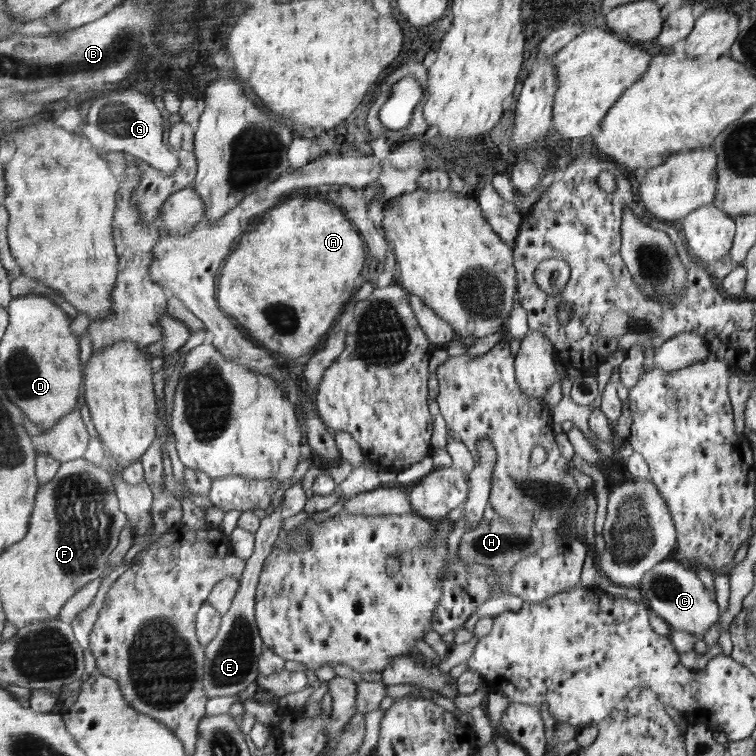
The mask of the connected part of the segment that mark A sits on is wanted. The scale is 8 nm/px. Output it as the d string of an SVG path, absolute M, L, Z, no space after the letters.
M295 198L279 203L277 208L268 210L259 220L255 230L242 234L219 272L218 304L221 310L247 328L253 338L261 340L265 348L287 354L288 358L313 354L357 290L355 282L367 260L366 240L352 221L347 220L341 206L319 200Z

